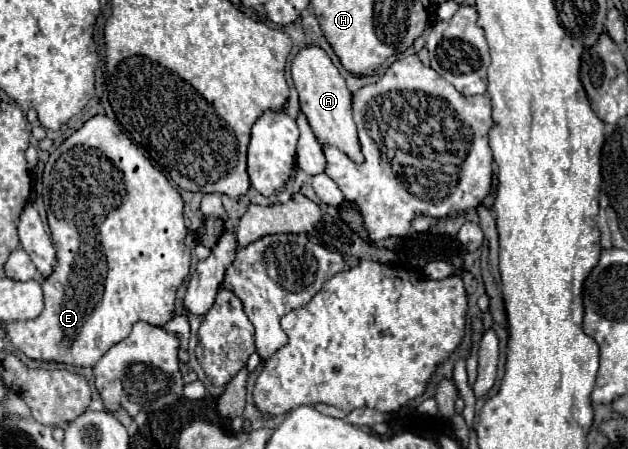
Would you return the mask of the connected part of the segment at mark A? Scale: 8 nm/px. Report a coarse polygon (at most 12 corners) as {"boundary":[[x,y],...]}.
{"boundary":[[303,46],[291,76],[317,142],[363,162],[351,92],[329,54]]}

